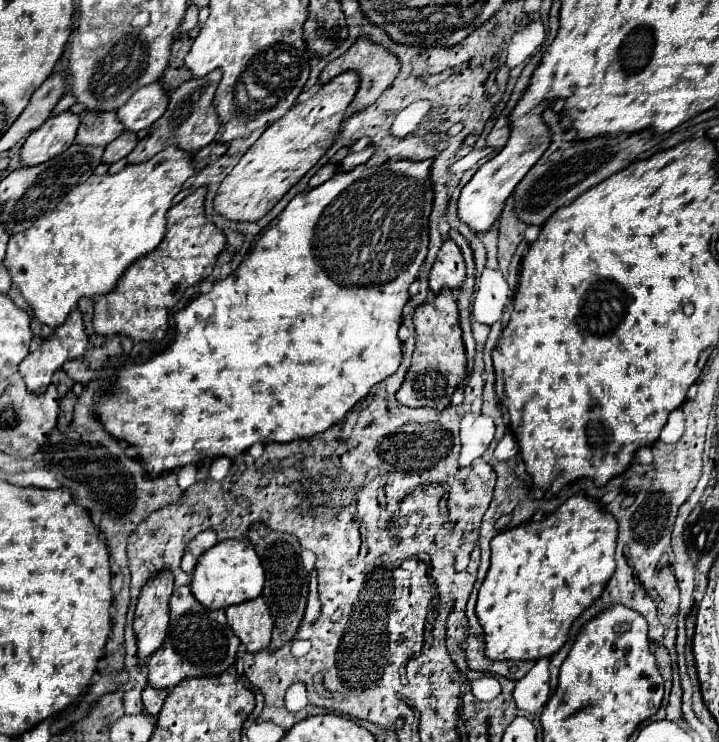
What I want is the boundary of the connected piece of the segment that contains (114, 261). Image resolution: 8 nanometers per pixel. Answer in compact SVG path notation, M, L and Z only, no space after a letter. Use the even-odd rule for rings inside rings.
M171 144L143 164L125 166L119 174L93 174L27 232L9 238L3 264L41 324L59 328L81 298L113 292L125 270L159 246L165 236L165 212L185 180L195 174L191 158L193 154Z

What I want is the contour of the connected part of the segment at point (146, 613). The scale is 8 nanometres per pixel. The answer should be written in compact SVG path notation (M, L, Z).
M163 572L163 576L155 576L151 584L143 586L135 610L135 620L133 620L139 666L145 666L147 658L153 652L157 652L165 640L167 626L169 626L171 594L173 594L173 576L169 572Z

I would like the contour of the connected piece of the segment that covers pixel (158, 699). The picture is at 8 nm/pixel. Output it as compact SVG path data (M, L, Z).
M147 686L143 690L143 706L145 706L145 712L151 714L151 716L157 716L161 712L161 706L163 706L165 698L167 698L167 692L159 692L159 690Z

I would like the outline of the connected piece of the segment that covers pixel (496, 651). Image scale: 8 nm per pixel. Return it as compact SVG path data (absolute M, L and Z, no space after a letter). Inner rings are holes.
M577 492L565 504L561 504L553 514L549 514L547 518L543 518L539 522L531 520L531 522L525 522L525 524L519 524L515 528L499 532L491 540L491 566L489 566L487 576L485 576L485 582L479 588L479 598L477 598L477 618L479 618L479 624L483 626L483 632L485 632L487 656L491 656L493 660L509 660L509 658L511 660L537 660L539 656L555 654L565 644L573 620L599 596L599 592L605 588L605 582L615 572L615 544L617 544L617 522L615 522L615 518L595 498L589 498L585 492Z

